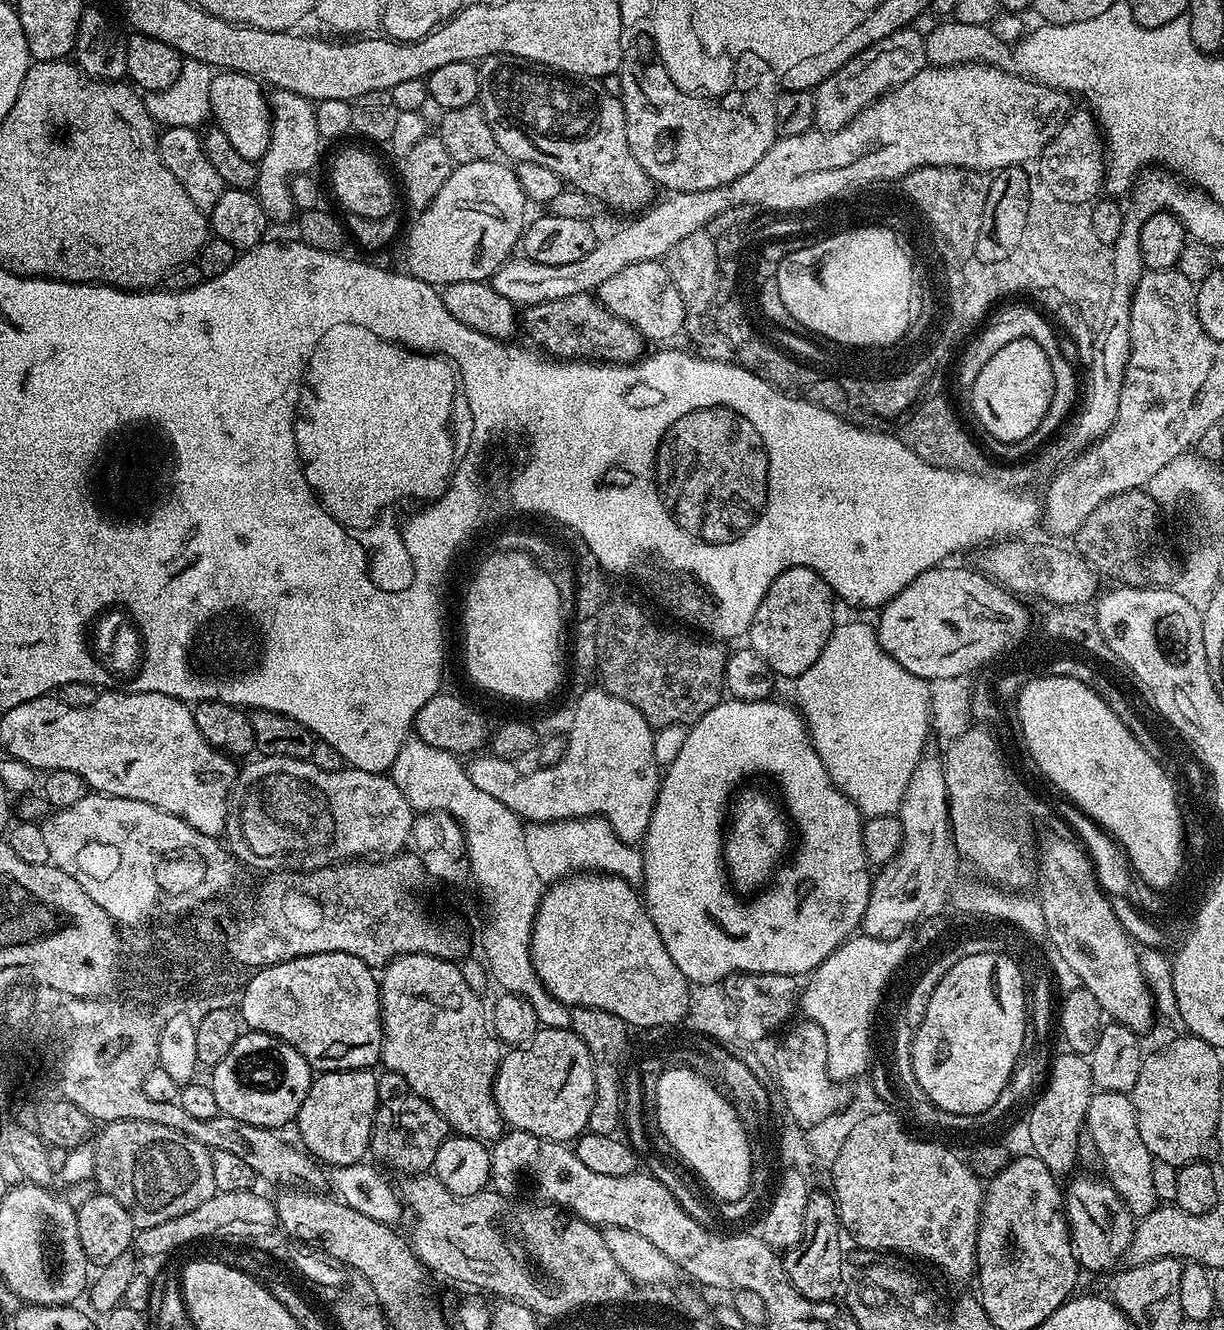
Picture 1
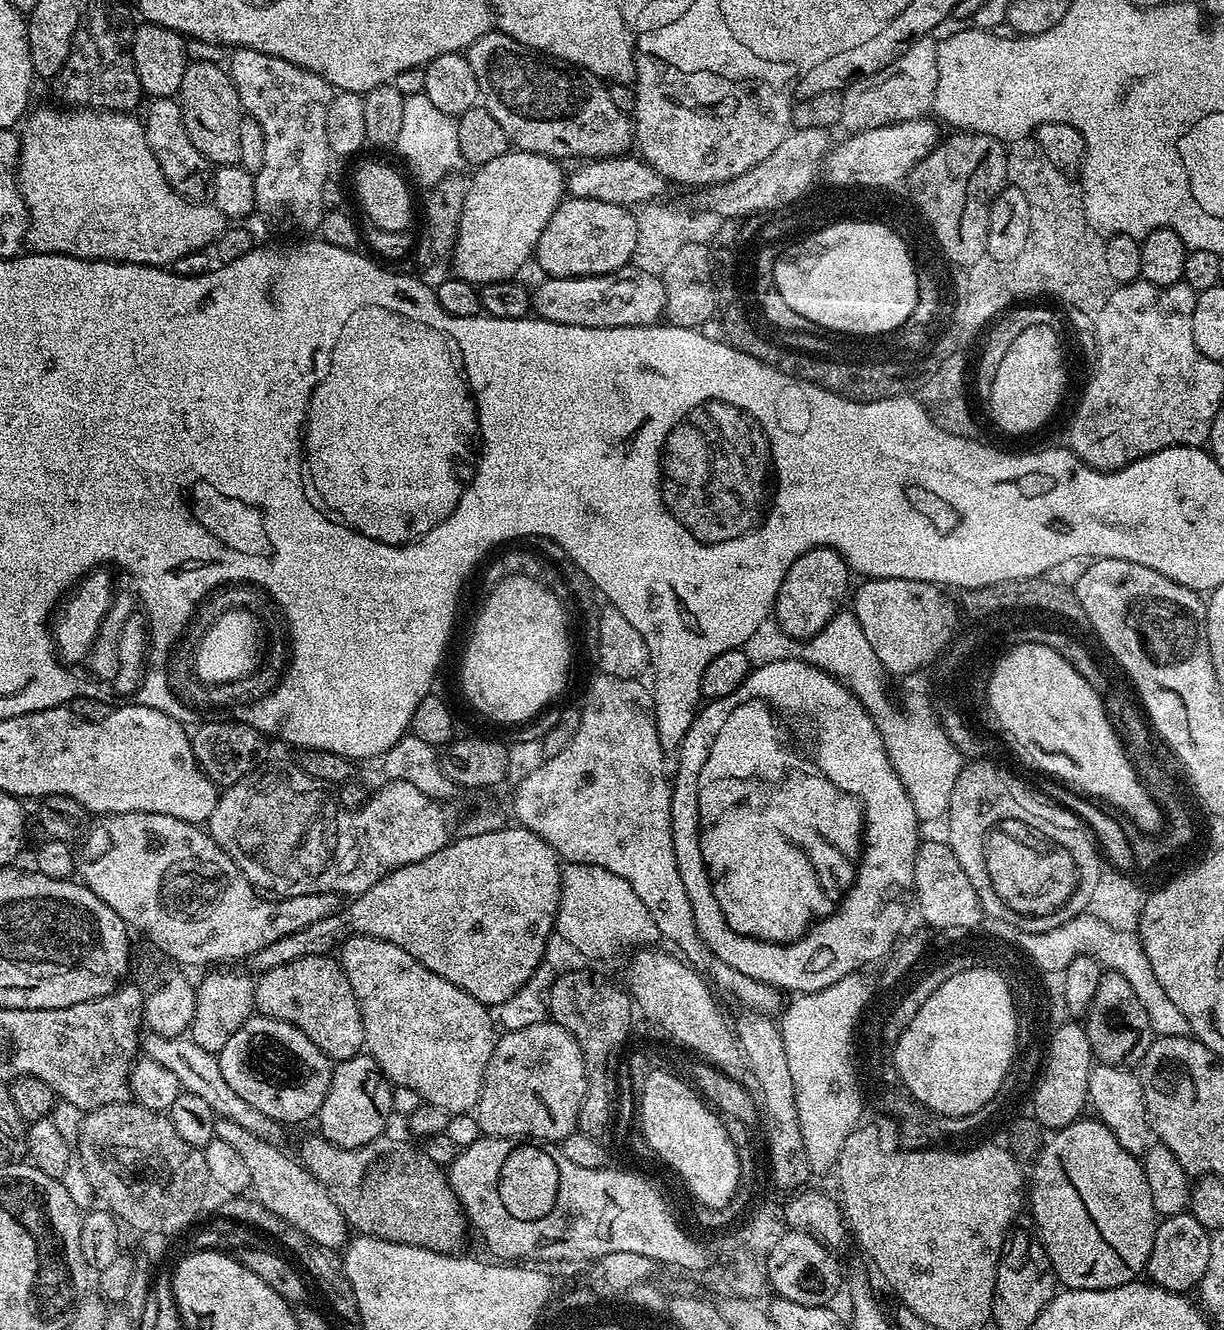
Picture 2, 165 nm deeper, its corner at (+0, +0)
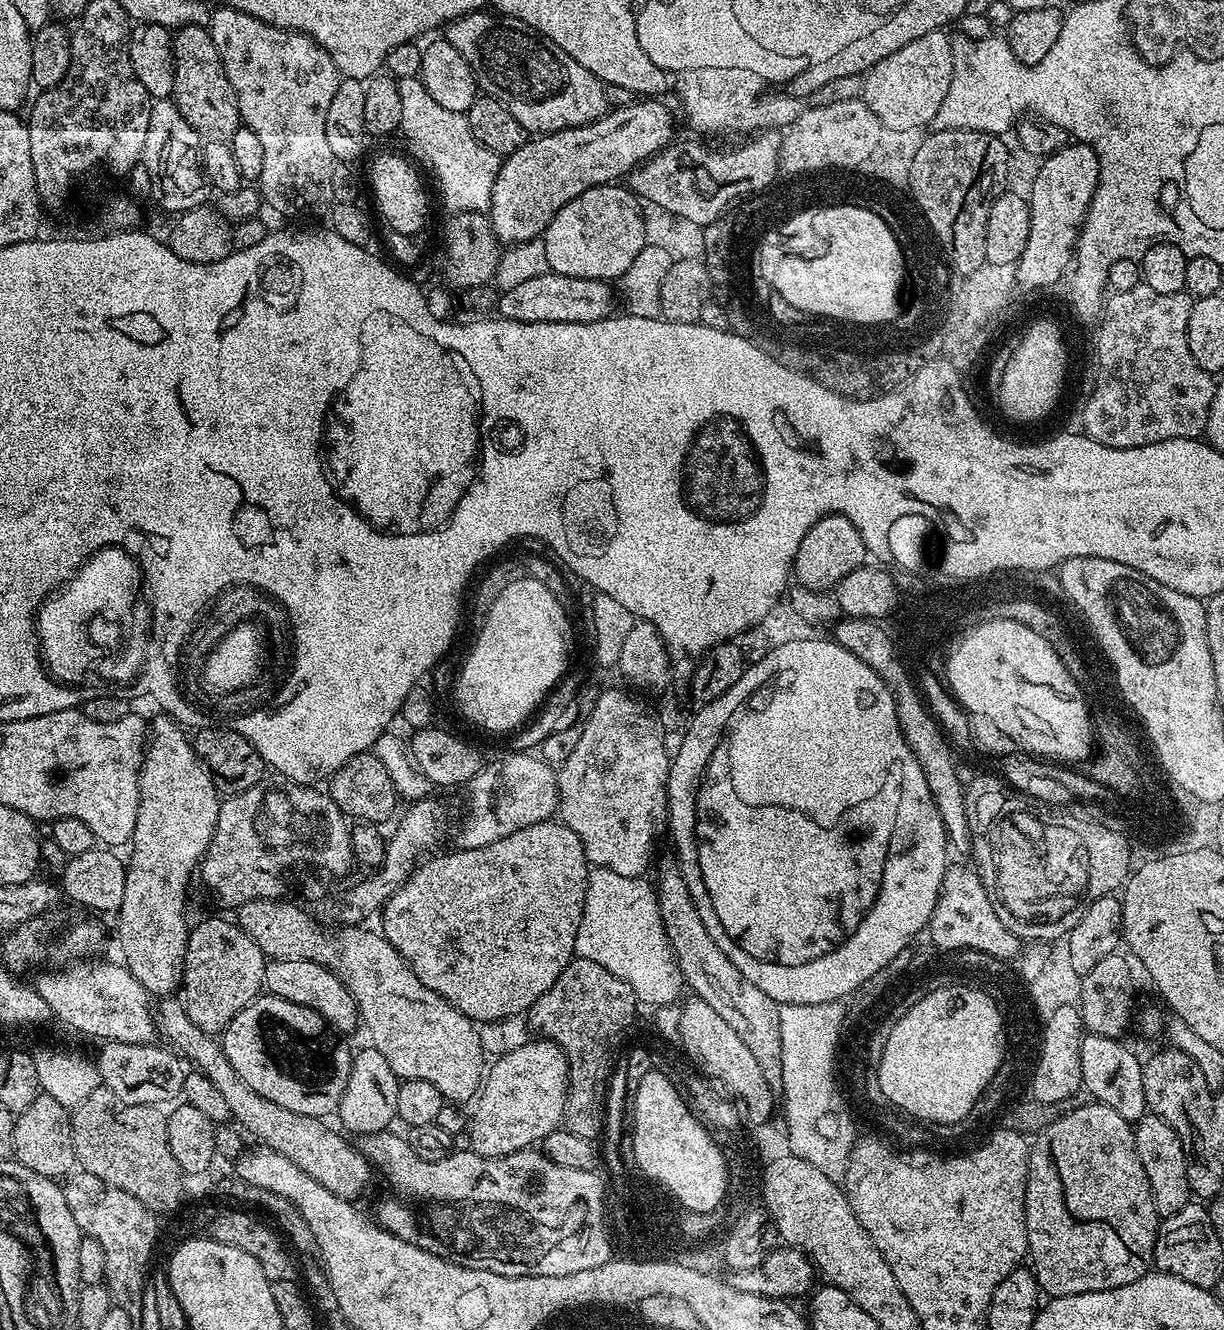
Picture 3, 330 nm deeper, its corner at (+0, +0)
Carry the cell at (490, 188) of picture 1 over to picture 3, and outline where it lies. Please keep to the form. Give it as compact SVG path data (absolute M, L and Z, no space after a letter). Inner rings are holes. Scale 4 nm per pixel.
M640 98L635 103L621 108L613 107L602 118L584 124L580 128L567 128L557 132L546 132L529 139L514 154L503 157L498 178L494 182L492 205L488 207L487 217L492 221L492 229L501 245L525 244L527 240L543 237L546 226L578 194L602 184L610 184L627 177L645 160L657 156L669 147L672 140L672 112L656 98Z

